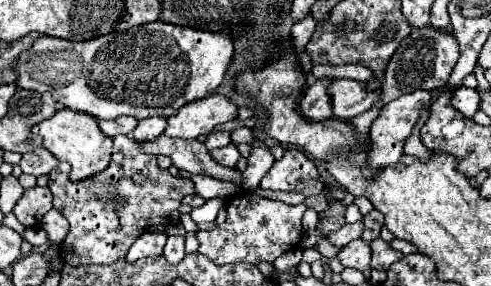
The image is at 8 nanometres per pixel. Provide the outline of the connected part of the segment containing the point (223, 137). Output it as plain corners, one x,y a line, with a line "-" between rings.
214,131
206,137
206,149
212,151
212,149
218,149
218,147
226,147
230,143
230,133
228,131

